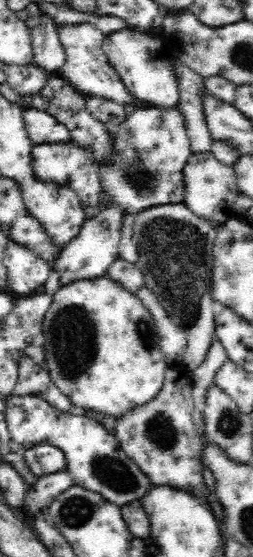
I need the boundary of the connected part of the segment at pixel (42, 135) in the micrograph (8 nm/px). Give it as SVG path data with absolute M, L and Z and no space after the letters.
M25 108L23 112L25 130L34 145L72 142L69 129L45 111Z

